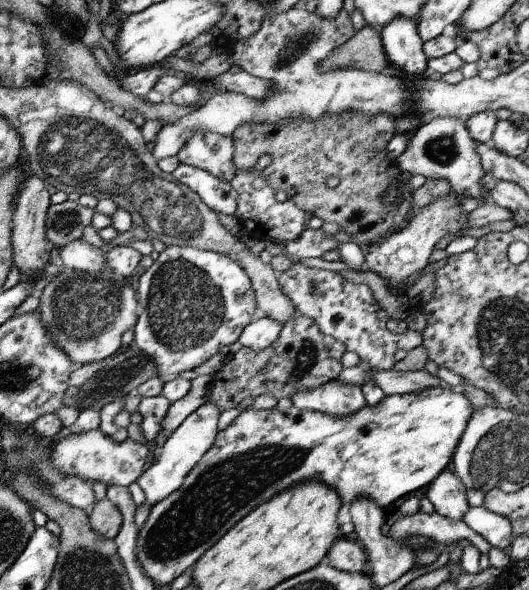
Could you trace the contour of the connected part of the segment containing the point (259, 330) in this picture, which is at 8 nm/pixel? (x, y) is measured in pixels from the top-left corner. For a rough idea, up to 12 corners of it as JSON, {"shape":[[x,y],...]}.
{"shape":[[258,315],[237,341],[261,351],[277,340],[282,325]]}

